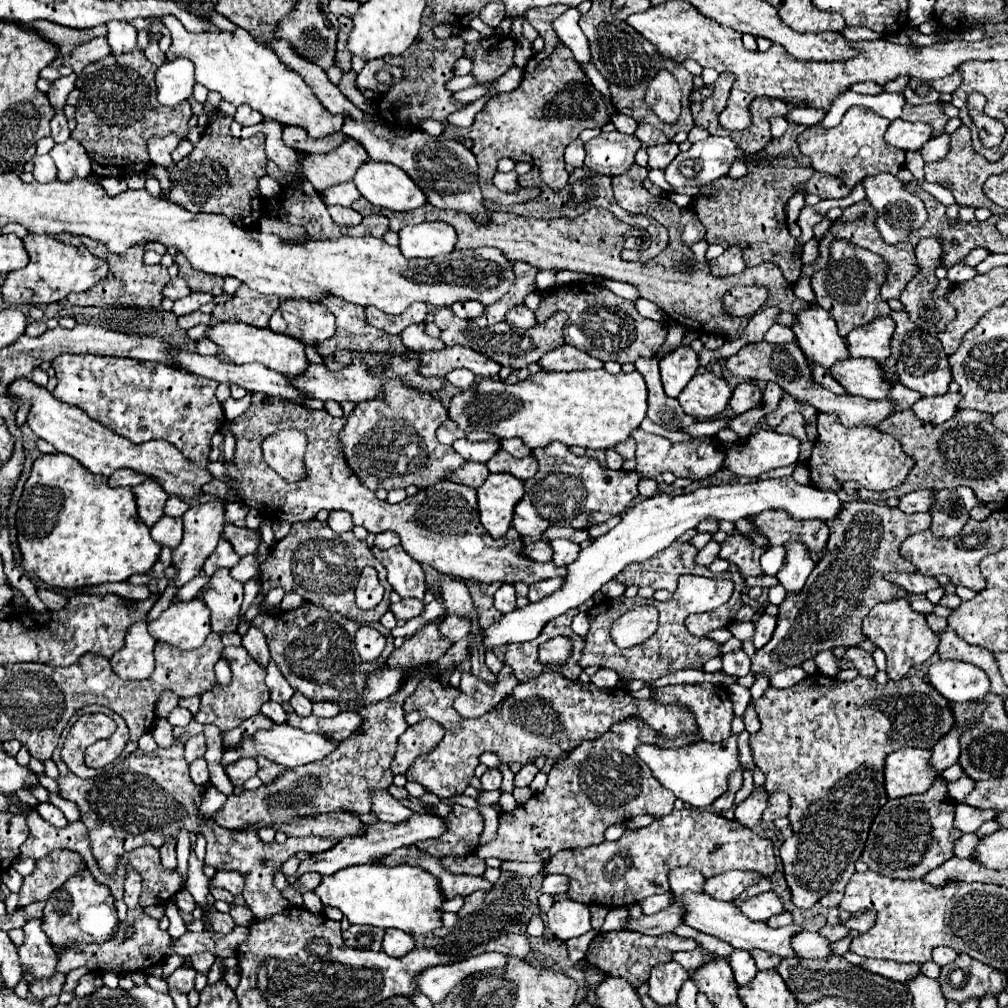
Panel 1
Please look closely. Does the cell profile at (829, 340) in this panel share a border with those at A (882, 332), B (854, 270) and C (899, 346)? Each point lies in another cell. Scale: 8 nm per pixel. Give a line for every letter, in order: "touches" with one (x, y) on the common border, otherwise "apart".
A: touches (847, 346)
B: touches (833, 319)
C: apart

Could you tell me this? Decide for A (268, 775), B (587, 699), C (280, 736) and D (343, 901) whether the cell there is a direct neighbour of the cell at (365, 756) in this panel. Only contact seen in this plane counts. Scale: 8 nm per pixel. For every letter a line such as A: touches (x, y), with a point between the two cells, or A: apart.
A: touches (275, 778)
B: touches (406, 699)
C: touches (312, 761)
D: apart

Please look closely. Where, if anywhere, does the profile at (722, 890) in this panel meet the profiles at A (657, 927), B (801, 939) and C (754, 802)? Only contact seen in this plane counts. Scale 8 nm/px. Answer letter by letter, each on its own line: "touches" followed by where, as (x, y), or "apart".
A: apart
B: apart
C: apart

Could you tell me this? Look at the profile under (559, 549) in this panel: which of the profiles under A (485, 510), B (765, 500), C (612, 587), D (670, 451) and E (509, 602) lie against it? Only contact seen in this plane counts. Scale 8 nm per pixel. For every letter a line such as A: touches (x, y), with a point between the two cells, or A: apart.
A: apart
B: touches (573, 558)
C: apart
D: apart
E: apart

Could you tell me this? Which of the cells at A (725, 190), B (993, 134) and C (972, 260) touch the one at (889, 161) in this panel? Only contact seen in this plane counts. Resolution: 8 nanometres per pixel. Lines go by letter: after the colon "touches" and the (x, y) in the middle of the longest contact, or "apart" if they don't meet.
A: touches (804, 153)
B: apart
C: apart

